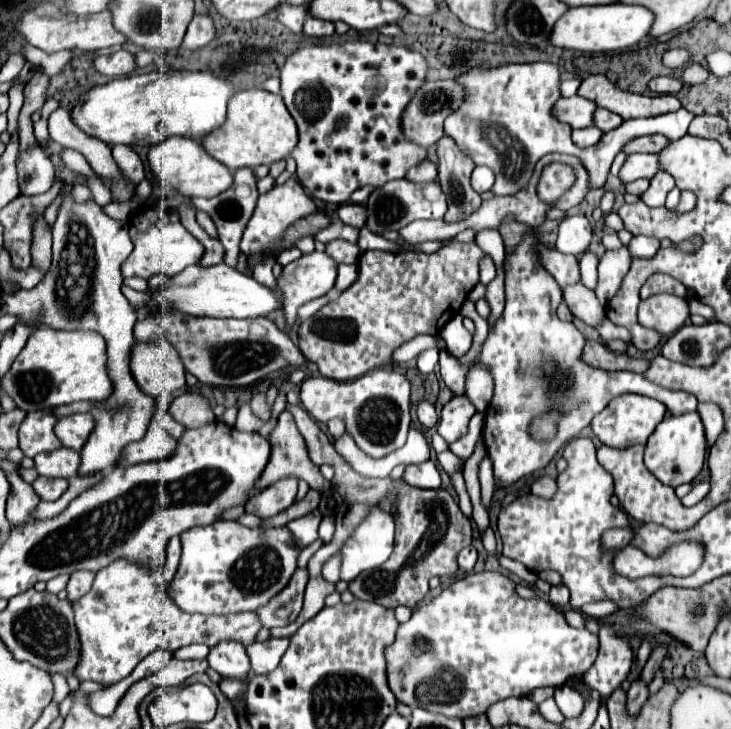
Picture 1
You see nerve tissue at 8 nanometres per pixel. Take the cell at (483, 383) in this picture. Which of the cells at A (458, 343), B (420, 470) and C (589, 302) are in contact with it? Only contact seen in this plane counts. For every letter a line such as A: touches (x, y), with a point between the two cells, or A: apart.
A: apart
B: apart
C: apart

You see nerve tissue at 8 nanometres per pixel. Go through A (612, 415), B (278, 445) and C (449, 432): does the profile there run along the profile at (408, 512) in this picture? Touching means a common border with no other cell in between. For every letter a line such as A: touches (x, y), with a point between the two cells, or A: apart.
A: apart
B: touches (303, 438)
C: apart

